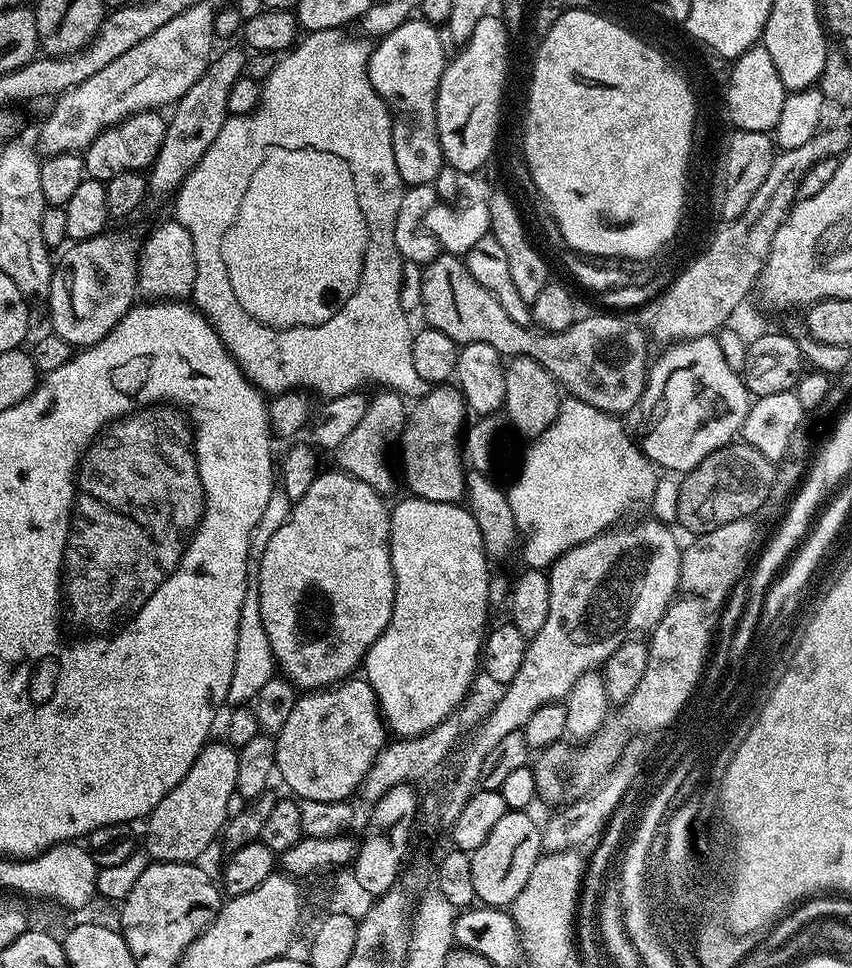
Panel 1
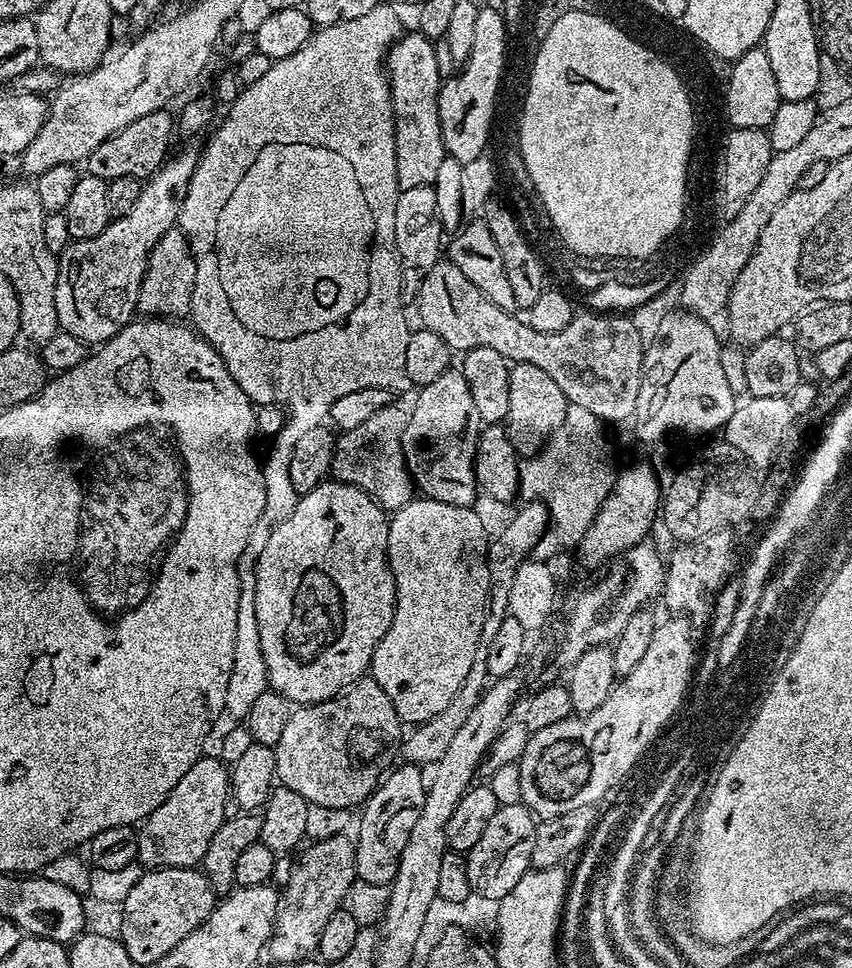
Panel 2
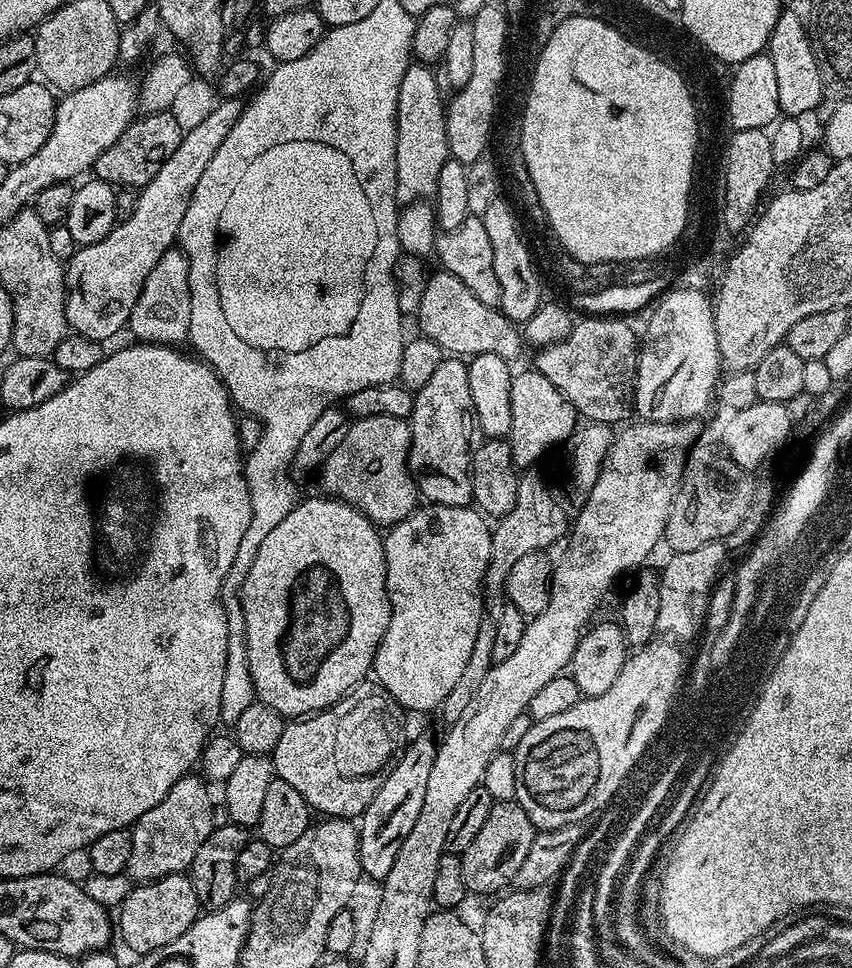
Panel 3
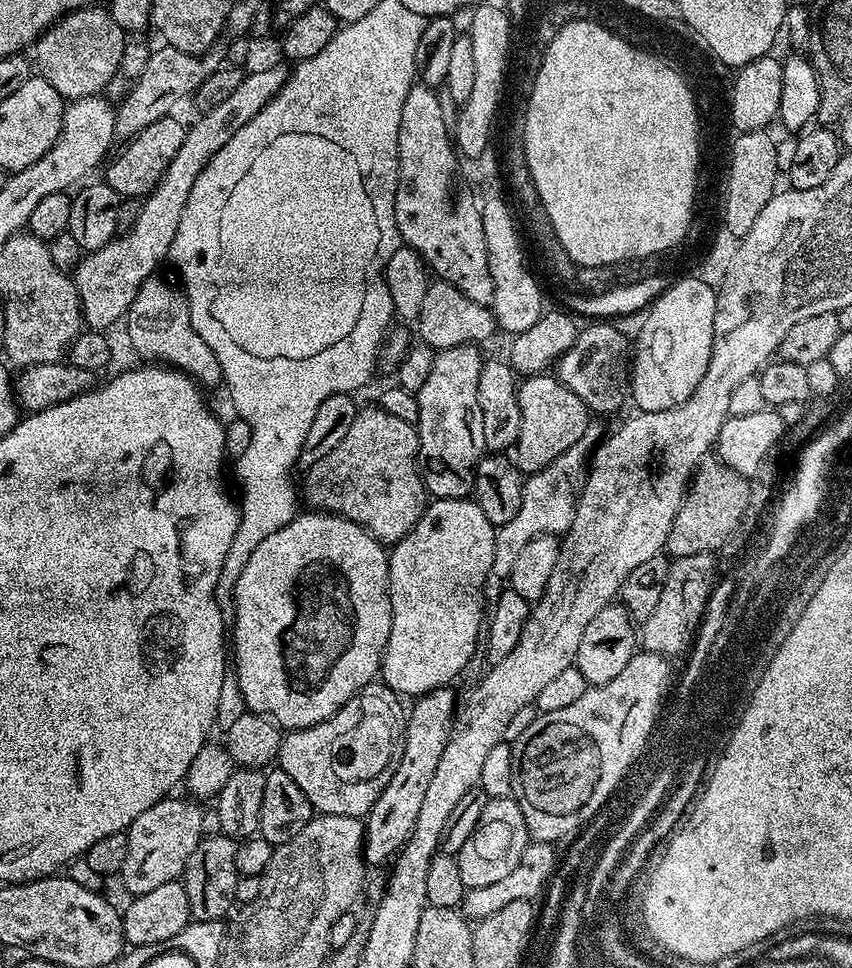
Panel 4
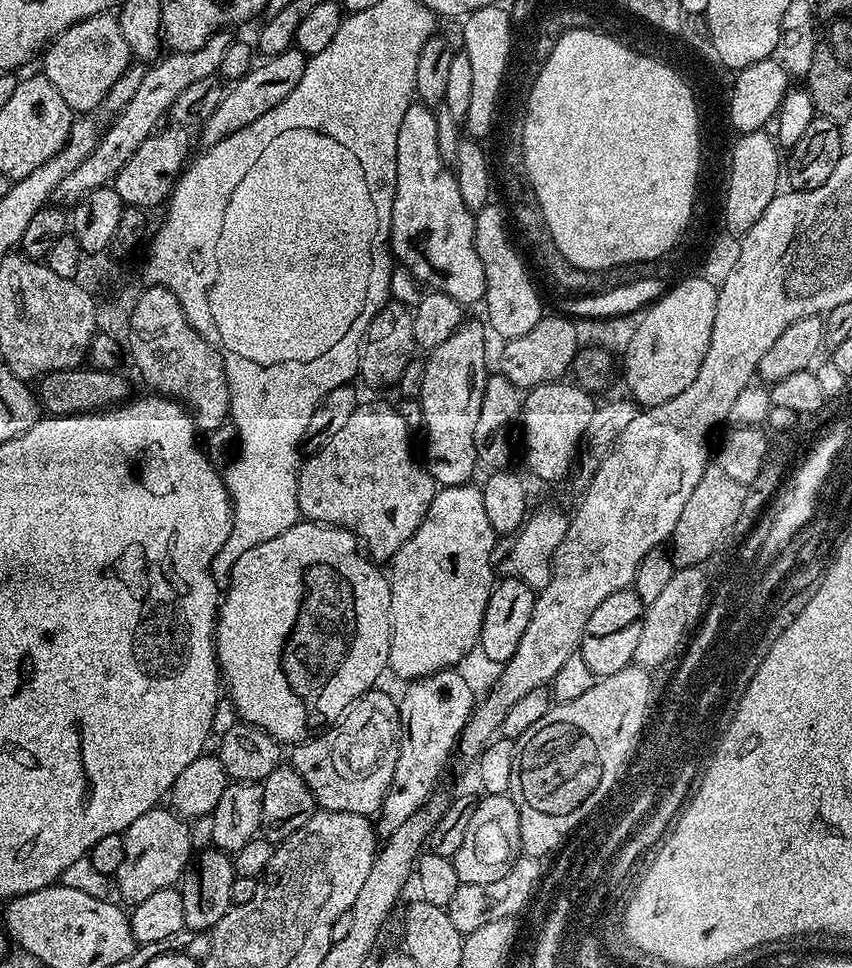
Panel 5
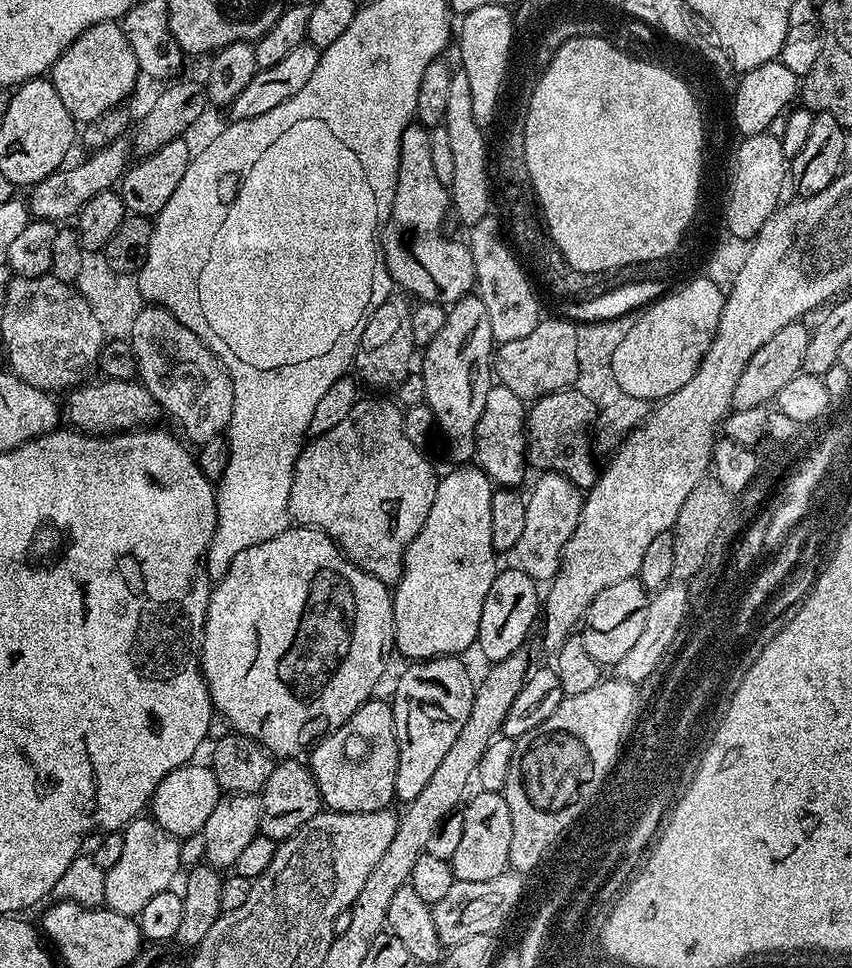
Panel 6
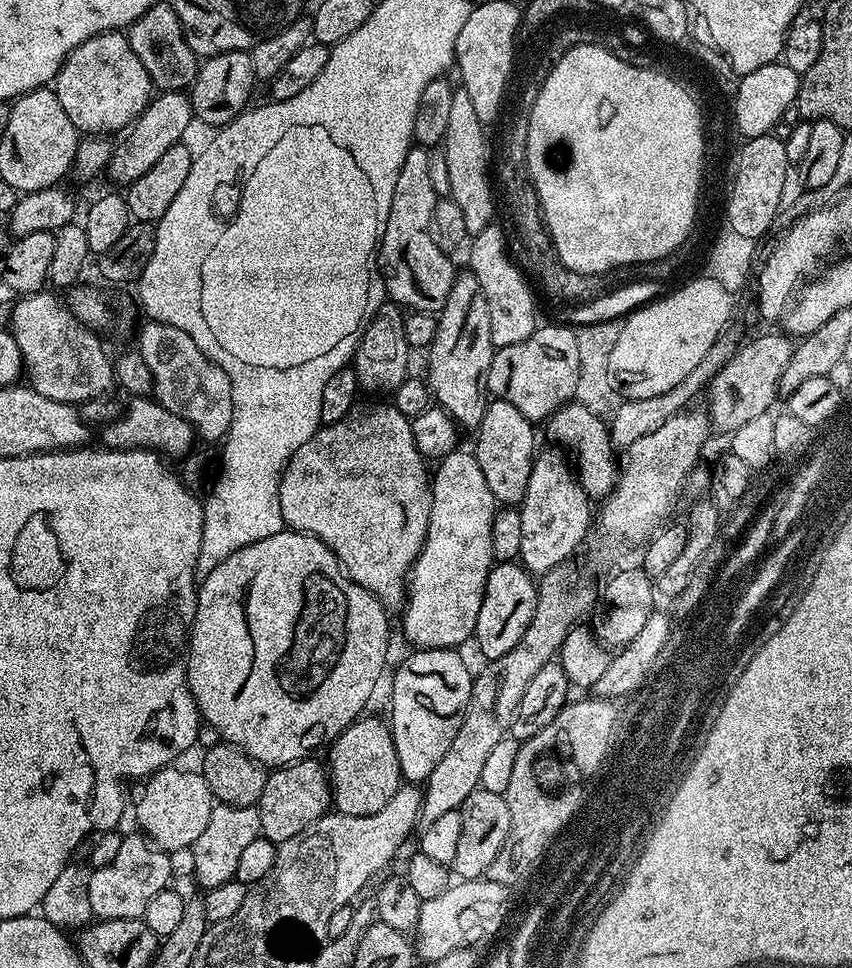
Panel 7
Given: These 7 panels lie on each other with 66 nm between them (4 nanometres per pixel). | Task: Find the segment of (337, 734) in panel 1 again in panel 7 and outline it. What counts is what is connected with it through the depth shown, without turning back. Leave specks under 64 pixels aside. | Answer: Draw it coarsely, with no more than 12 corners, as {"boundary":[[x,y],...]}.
{"boundary":[[361,715],[327,749],[342,816],[378,814],[402,786],[392,729]]}

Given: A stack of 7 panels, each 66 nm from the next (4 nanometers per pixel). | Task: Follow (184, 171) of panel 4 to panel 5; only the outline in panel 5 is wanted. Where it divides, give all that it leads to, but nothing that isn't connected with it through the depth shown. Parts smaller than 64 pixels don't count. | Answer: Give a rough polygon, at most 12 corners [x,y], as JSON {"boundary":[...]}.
{"boundary":[[293,46],[225,91],[199,129],[204,148],[274,110],[302,82]]}

